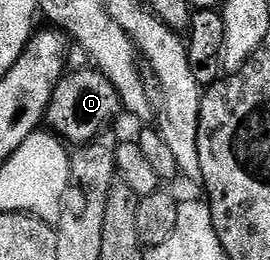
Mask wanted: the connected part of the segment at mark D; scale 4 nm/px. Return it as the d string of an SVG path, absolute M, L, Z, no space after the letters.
M95 68L86 70L72 70L65 73L60 83L54 88L54 96L50 96L48 113L46 115L46 126L51 133L65 143L73 147L85 146L87 142L92 142L99 134L105 133L108 126L116 117L122 114L119 93L115 90L113 84Z

